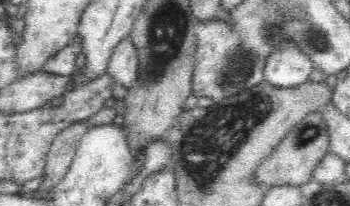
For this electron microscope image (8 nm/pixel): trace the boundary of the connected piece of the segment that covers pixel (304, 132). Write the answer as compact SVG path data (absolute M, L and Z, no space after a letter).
M310 112L300 123L296 123L286 137L278 143L278 147L274 149L272 155L267 157L256 167L254 183L264 189L273 186L293 186L299 187L302 183L306 183L312 178L314 169L322 160L326 153L330 152L330 143L326 124L322 120L320 114Z

